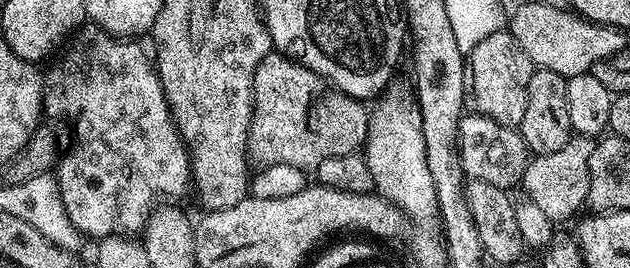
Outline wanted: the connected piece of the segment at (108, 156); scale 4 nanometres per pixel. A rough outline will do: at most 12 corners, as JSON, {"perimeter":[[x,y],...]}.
{"perimeter":[[85,23],[44,70],[55,166],[86,238],[140,234],[190,191],[140,40]]}

